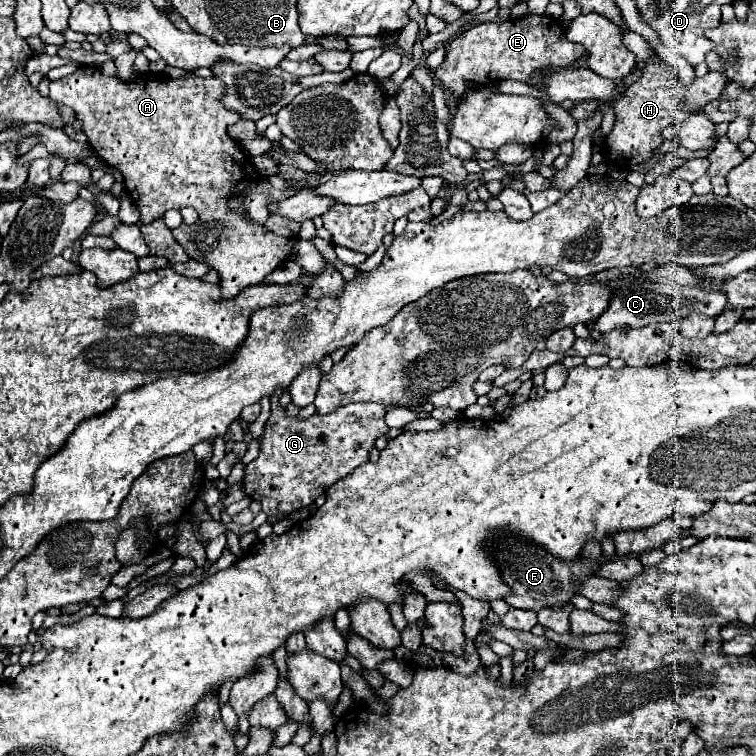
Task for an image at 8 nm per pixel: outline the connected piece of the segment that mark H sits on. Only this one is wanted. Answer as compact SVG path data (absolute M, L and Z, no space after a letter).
M662 60L648 62L648 64L644 64L642 70L644 70L642 78L636 84L632 84L630 88L626 88L624 94L620 98L616 98L616 102L612 102L612 108L616 114L616 124L614 124L614 130L606 136L606 148L608 148L610 160L620 166L634 166L634 164L648 160L652 156L652 152L662 144L662 132L664 132L664 128L668 128L672 124L676 108L680 104L684 106L684 110L688 114L702 112L702 108L708 102L720 98L720 94L724 92L724 86L728 82L728 78L724 78L724 74L708 72L706 76L696 76L692 80L692 84L682 84L676 70L668 64L664 64Z

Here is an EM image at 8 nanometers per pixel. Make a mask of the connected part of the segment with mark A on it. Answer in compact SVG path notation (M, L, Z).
M80 66L74 74L52 82L48 94L48 98L58 98L56 102L74 108L76 118L82 120L82 130L88 136L96 156L124 174L124 186L140 210L140 224L154 222L172 208L180 210L184 206L192 206L198 210L198 222L190 226L180 224L176 230L172 230L172 236L192 260L198 260L220 274L222 298L234 298L244 288L262 284L272 270L290 258L292 248L288 238L268 232L264 226L246 216L240 194L244 188L254 186L254 178L228 182L228 176L236 176L238 172L238 156L244 156L238 142L228 136L228 126L242 120L242 116L226 110L220 102L222 96L224 82L214 76L198 78L194 72L188 72L180 78L144 74L132 82L122 82L118 78L104 76L94 66Z

